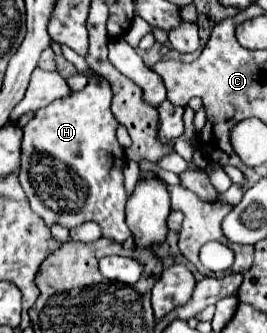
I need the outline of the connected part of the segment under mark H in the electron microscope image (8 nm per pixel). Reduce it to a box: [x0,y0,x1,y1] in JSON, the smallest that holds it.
[19,76,131,244]

